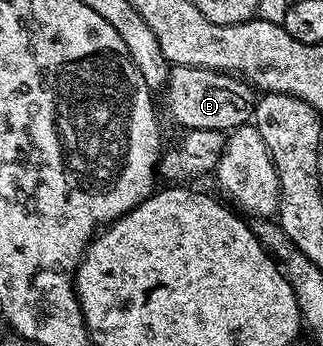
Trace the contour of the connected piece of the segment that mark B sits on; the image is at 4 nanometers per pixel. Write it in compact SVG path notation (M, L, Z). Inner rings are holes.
M173 66L168 72L168 82L163 88L162 96L168 102L168 111L172 114L172 119L176 123L181 123L181 128L193 131L194 129L214 129L215 131L223 131L225 133L234 130L236 127L243 127L253 118L256 109L256 100L258 98L257 92L254 90L252 84L245 83L243 79L227 74L222 71L211 71L210 69L202 69L201 67L177 67Z

